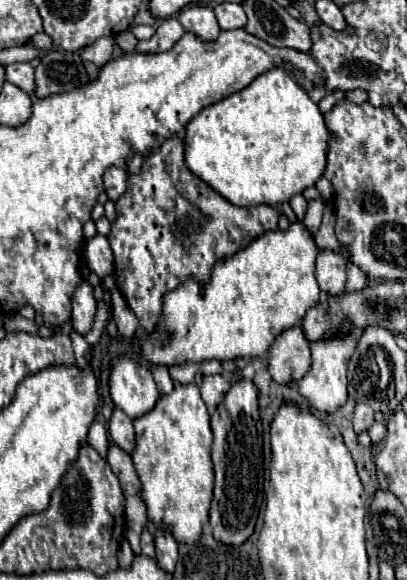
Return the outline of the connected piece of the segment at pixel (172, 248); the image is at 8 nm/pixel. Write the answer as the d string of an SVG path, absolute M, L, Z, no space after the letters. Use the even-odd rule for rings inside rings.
M175 135L163 141L159 153L151 153L139 173L129 175L127 193L119 197L117 205L117 221L111 225L111 233L107 235L109 245L115 255L115 277L117 285L127 299L129 307L139 319L143 331L153 331L161 313L161 297L163 293L179 287L187 277L195 277L201 283L207 281L211 267L217 259L223 259L225 249L245 247L259 235L277 229L279 211L273 205L257 205L257 207L235 207L225 201L219 193L215 193L207 183L195 177L185 165L185 141Z

